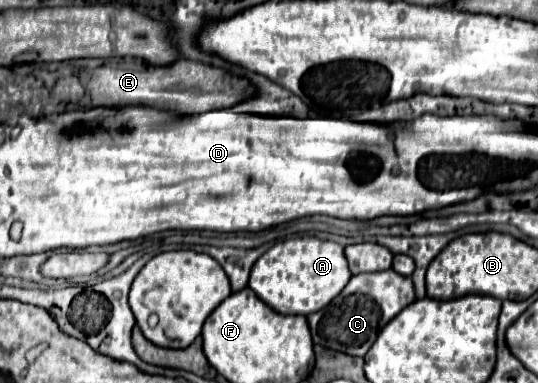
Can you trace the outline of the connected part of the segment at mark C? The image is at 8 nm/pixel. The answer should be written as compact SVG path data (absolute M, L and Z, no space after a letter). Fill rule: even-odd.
M392 268L378 274L352 276L346 288L324 310L308 316L314 344L340 350L352 356L366 356L366 352L378 338L378 332L414 300L416 294L412 278L402 276Z

